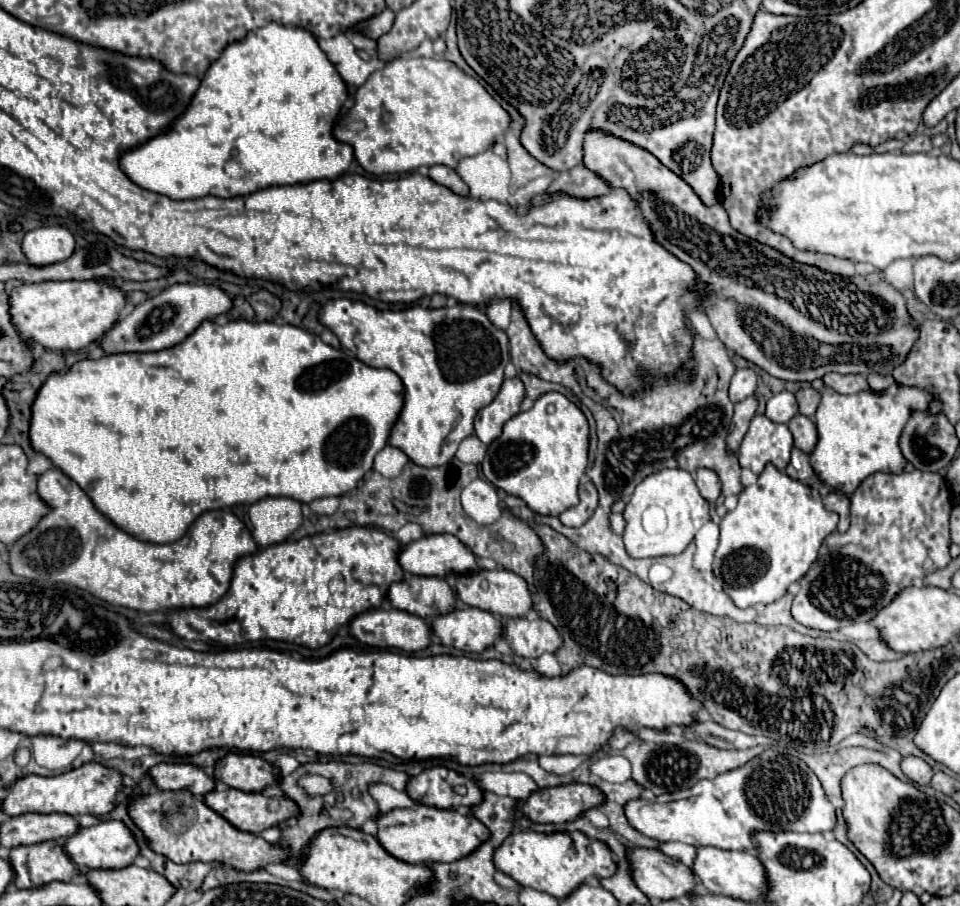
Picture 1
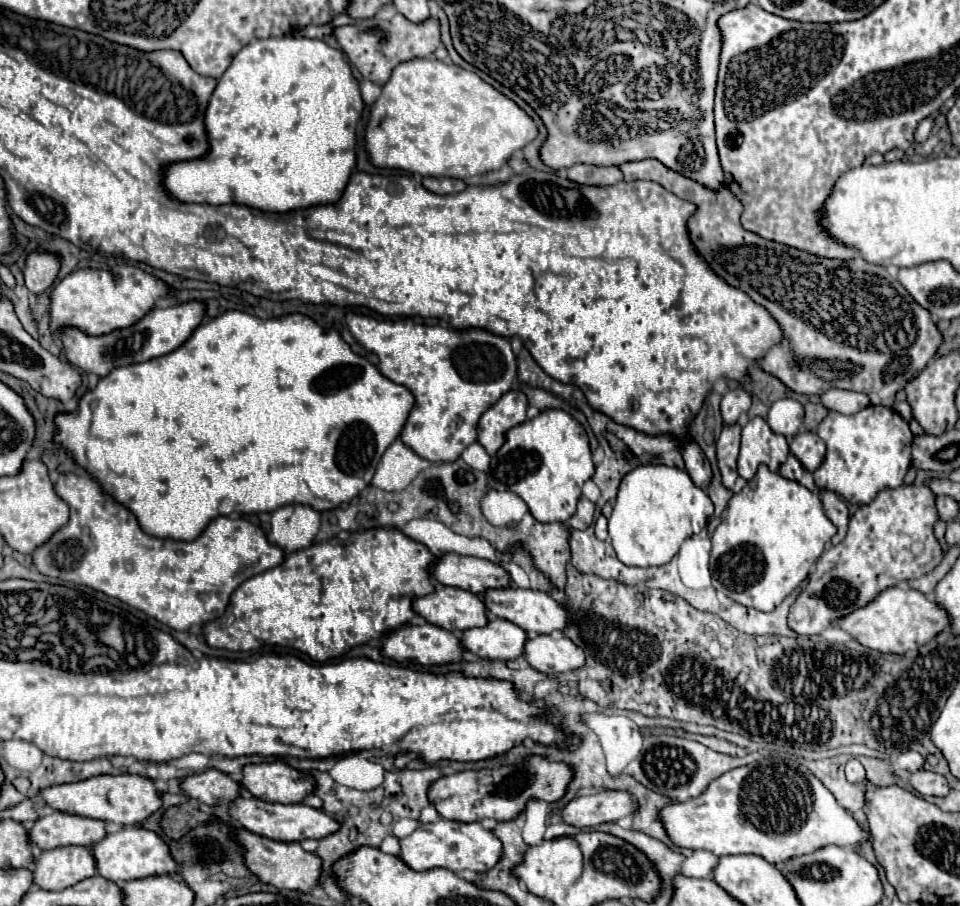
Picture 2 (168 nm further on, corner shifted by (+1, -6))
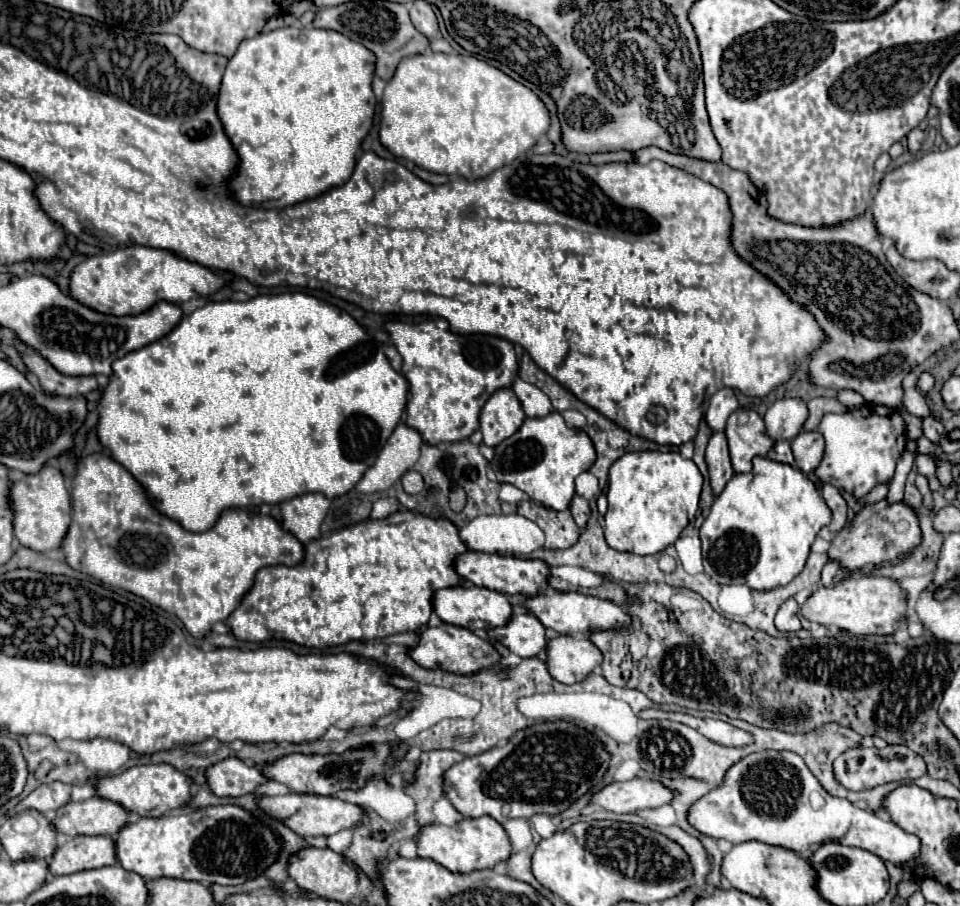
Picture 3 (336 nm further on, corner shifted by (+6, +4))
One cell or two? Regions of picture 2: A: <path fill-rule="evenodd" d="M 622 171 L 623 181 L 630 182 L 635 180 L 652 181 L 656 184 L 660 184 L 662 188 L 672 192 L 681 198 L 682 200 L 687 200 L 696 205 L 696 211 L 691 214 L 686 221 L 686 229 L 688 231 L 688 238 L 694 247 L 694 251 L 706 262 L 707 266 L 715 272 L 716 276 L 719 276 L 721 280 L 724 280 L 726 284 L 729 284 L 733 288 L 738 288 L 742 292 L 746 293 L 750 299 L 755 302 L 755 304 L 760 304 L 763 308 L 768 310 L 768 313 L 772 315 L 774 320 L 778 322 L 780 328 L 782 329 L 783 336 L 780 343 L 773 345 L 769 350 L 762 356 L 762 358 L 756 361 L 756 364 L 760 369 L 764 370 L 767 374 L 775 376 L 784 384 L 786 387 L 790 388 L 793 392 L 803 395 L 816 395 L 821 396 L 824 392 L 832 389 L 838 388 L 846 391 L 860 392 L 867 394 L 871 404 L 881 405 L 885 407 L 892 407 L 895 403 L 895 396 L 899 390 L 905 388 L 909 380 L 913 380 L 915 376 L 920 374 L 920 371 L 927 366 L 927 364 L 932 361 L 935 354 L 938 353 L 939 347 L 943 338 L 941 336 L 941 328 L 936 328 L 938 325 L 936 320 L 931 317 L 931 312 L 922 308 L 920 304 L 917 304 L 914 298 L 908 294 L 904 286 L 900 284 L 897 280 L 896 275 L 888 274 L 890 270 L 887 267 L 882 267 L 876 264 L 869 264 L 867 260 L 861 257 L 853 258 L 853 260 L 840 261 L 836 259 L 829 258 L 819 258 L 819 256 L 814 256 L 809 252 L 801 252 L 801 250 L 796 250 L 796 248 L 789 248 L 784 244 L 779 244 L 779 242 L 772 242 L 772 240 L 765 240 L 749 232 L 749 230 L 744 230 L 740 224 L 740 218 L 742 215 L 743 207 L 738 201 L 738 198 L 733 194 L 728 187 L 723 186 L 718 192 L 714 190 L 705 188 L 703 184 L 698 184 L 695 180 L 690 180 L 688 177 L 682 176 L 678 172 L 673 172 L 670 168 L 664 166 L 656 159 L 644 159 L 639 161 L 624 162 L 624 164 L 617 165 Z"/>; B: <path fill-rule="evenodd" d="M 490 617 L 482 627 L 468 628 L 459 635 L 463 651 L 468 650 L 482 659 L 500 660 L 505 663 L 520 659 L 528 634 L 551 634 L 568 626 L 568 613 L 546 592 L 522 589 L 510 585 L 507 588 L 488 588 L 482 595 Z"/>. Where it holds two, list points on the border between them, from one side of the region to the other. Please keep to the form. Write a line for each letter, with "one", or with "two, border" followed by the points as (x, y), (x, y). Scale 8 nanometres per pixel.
A: one
B: two, border (490, 616), (508, 619), (528, 633)

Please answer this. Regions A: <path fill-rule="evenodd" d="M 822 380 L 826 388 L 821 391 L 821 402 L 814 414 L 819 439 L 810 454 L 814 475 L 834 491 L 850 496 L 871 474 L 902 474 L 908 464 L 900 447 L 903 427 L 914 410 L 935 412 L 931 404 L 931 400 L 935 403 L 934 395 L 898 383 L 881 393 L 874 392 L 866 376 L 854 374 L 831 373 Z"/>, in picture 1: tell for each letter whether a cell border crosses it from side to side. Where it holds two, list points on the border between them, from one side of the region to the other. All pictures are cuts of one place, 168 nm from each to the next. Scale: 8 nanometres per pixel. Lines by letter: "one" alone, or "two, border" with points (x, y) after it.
A: two, border (826, 387), (832, 387), (837, 392), (844, 394), (852, 394), (864, 390), (871, 391)

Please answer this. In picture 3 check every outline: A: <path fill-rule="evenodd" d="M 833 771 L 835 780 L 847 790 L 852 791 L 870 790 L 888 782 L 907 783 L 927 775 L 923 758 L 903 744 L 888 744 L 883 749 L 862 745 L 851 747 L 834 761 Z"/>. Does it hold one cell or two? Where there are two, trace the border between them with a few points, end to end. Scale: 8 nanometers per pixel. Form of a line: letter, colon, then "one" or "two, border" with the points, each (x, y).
A: one

